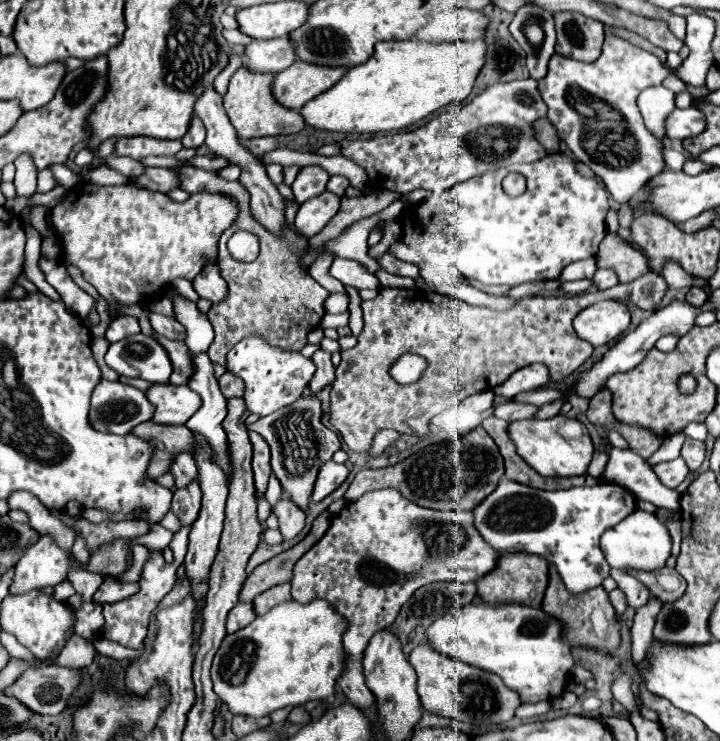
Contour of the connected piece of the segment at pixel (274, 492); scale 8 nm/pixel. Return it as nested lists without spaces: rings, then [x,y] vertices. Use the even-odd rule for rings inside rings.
[[[270,475],[270,481],[268,481],[268,491],[266,491],[266,499],[270,501],[270,505],[274,505],[278,499],[280,499],[280,493],[282,493],[282,487],[280,487],[280,481]]]

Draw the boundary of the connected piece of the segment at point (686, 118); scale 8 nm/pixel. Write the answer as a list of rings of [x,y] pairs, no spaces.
[[[696,107],[688,109],[676,109],[668,121],[666,121],[666,133],[670,139],[686,139],[686,137],[696,137],[704,131],[704,113]]]

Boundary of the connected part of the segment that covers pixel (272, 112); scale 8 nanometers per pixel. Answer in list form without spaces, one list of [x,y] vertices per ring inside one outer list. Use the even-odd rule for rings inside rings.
[[[240,67],[232,75],[228,91],[224,95],[224,109],[238,133],[240,141],[252,139],[252,137],[268,137],[268,135],[292,135],[292,133],[298,133],[304,129],[300,115],[292,109],[280,107],[276,103],[276,99],[272,97],[272,91],[270,91],[272,77],[274,75],[270,75],[270,73],[256,75],[252,71],[248,71],[246,67]],[[282,119],[284,119],[284,127],[282,127]]]

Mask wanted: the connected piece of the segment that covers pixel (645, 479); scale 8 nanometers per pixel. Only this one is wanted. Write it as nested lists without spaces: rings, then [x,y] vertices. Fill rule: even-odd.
[[[612,447],[610,449],[610,461],[606,465],[604,479],[626,487],[628,491],[632,491],[636,495],[636,499],[650,501],[658,507],[668,507],[668,509],[676,509],[676,511],[680,507],[680,503],[678,503],[680,493],[664,487],[660,483],[660,479],[656,479],[656,473],[648,465],[648,461],[642,455],[638,455],[636,451],[632,451],[630,447],[626,447],[626,449]]]

